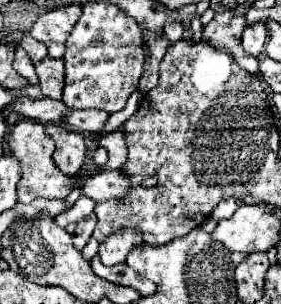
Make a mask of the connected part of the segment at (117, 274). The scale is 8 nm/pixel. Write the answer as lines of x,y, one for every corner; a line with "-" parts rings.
95,255
95,257
91,259
91,267
93,267
95,275
99,275
99,277
105,279
105,281
111,281
111,283
117,283
117,285
137,285
135,279
131,277
131,275
133,275
131,267
127,267
125,263
113,265
113,267
105,267
105,265
101,263
101,259
99,259
99,255

